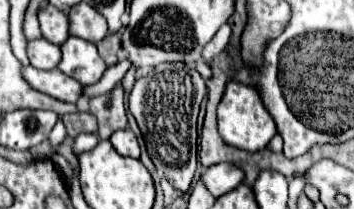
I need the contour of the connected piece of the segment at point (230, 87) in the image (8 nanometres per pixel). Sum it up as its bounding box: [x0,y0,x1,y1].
[217,82,277,152]

